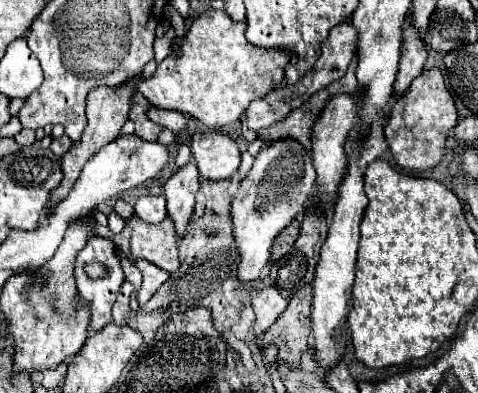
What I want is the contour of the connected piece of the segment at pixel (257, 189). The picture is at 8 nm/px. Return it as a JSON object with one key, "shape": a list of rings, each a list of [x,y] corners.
{"shape":[[[294,140],[274,142],[264,146],[254,160],[248,176],[240,182],[240,190],[232,200],[232,224],[234,240],[238,246],[238,280],[242,284],[252,284],[260,280],[262,268],[270,258],[270,248],[274,238],[294,220],[298,212],[304,212],[314,194],[316,172],[312,168],[312,158]]]}

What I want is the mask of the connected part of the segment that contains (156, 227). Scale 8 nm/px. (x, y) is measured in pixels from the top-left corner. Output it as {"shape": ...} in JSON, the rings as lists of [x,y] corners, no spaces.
{"shape":[[[130,216],[126,224],[132,228],[130,252],[134,262],[148,260],[166,272],[178,270],[178,234],[170,218],[160,224],[146,224],[138,216]]]}

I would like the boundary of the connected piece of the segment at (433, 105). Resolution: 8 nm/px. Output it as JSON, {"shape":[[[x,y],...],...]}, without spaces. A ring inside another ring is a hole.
{"shape":[[[432,66],[424,70],[412,82],[406,96],[402,96],[400,102],[396,102],[384,126],[384,136],[390,142],[390,150],[398,166],[416,172],[426,172],[442,162],[446,150],[446,138],[456,124],[458,124],[458,110],[454,98],[444,82],[440,68]]]}

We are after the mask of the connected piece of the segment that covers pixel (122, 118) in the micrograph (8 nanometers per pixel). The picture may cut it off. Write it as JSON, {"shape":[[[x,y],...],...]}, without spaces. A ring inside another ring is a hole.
{"shape":[[[142,74],[132,76],[130,80],[122,82],[120,86],[98,86],[98,88],[94,88],[94,90],[88,94],[88,100],[86,100],[88,124],[86,124],[86,130],[84,130],[80,142],[76,142],[76,144],[64,154],[64,158],[62,158],[62,164],[60,164],[60,166],[62,166],[62,172],[64,172],[64,182],[62,182],[54,192],[50,192],[48,214],[50,214],[50,210],[54,210],[56,204],[60,204],[60,202],[68,196],[68,192],[72,190],[74,182],[78,180],[84,164],[92,158],[92,154],[96,154],[102,146],[106,146],[108,142],[112,142],[114,138],[120,136],[120,128],[122,128],[122,126],[126,124],[126,120],[128,120],[128,110],[130,110],[130,106],[132,106],[132,96],[134,96],[134,92],[136,92],[136,86],[138,86],[140,78],[142,78]]]}

